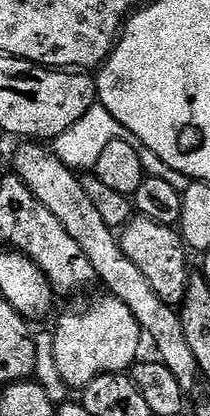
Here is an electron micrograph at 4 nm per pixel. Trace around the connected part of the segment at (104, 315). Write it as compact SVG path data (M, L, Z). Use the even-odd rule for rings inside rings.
M111 294L105 297L105 300L94 301L88 312L72 312L62 317L60 325L54 328L53 354L58 374L69 389L82 390L94 382L94 378L108 376L111 372L127 373L141 355L139 322L122 301Z

